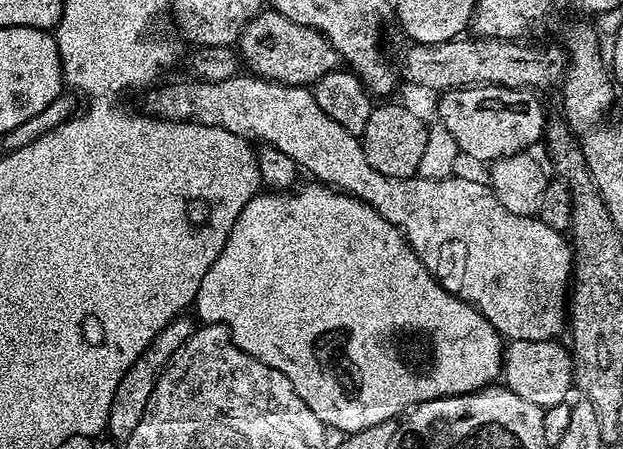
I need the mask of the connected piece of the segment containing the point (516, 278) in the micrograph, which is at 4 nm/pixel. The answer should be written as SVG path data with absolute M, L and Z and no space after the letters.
M237 75L235 77L230 77L228 79L222 79L218 82L210 82L210 81L203 81L201 79L187 79L188 81L176 81L173 83L173 85L164 85L165 83L157 84L155 87L149 88L147 92L143 94L144 97L144 106L142 106L143 112L147 114L147 116L150 117L159 117L162 121L193 121L194 123L198 123L202 127L215 127L218 129L224 129L227 133L229 133L231 136L234 137L243 137L247 139L249 142L252 143L263 143L265 145L273 145L273 147L277 148L278 151L282 151L283 154L288 155L290 159L294 161L296 166L299 166L301 170L306 174L306 172L309 173L309 178L315 179L319 184L321 185L331 185L332 188L340 190L341 193L348 193L351 195L351 197L357 197L360 201L365 201L366 204L368 204L370 207L374 207L374 211L378 211L378 215L382 215L382 219L386 219L389 223L391 223L394 228L400 230L400 234L403 235L403 237L408 240L408 246L411 247L415 251L415 253L418 255L418 259L428 270L432 273L432 278L435 279L436 282L442 286L443 289L446 290L448 293L453 293L455 297L458 299L462 299L466 302L468 305L474 305L477 309L479 309L480 314L487 319L493 327L495 327L500 335L501 338L507 339L509 342L514 340L544 340L544 341L551 341L553 339L559 338L559 333L563 331L565 332L566 329L566 298L569 296L570 293L570 274L573 272L574 269L574 253L573 250L570 248L569 242L566 240L565 234L561 232L559 229L555 229L554 227L546 227L546 223L542 223L539 219L539 216L533 215L530 217L523 217L522 215L514 215L510 211L506 211L506 207L502 207L498 203L498 199L496 198L496 194L492 192L491 188L487 184L484 185L480 181L471 181L468 177L460 177L461 175L453 175L450 177L447 177L446 179L438 179L435 181L434 179L426 179L425 177L421 177L419 175L415 175L412 177L406 177L406 178L390 178L386 175L382 174L380 171L376 171L374 167L370 165L370 162L368 159L366 159L366 153L363 151L363 143L361 141L361 138L357 136L357 134L351 133L350 131L346 131L346 127L342 127L339 123L334 123L334 119L330 119L330 115L326 115L326 111L322 111L322 107L318 107L318 103L314 99L314 95L312 94L311 88L305 87L303 85L283 85L282 83L278 83L277 81L268 81L264 77L258 77L255 75Z

